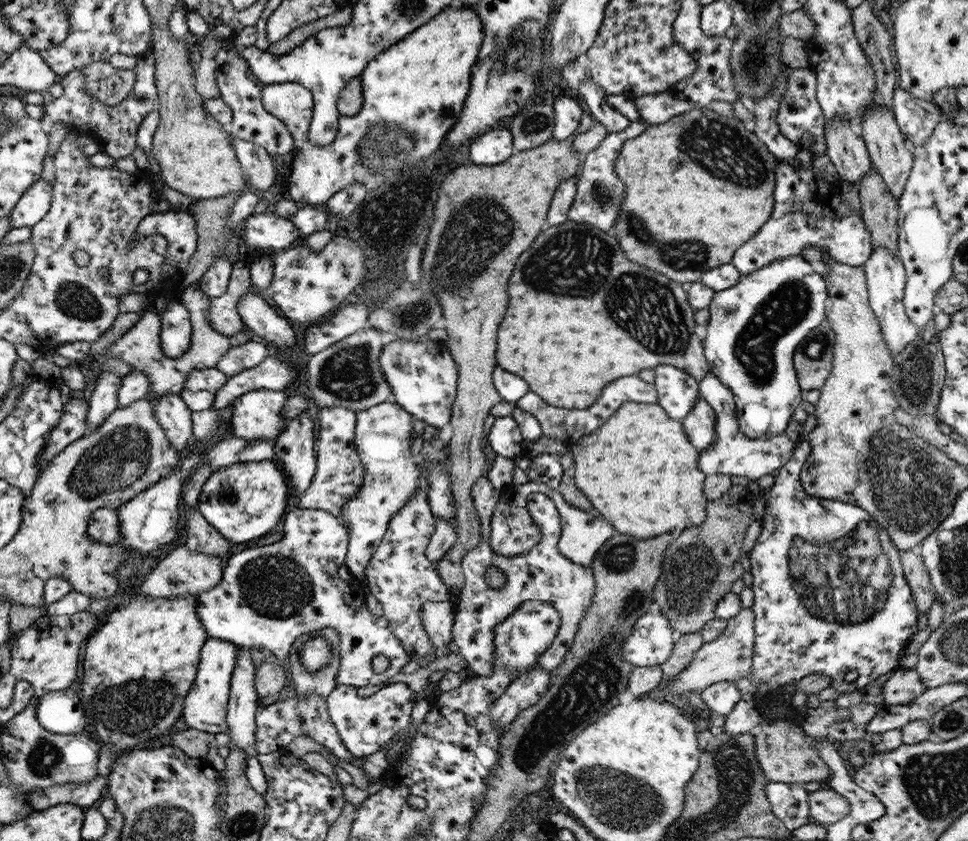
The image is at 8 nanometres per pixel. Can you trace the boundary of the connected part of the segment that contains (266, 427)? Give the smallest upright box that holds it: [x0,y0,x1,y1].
[232,390,287,441]

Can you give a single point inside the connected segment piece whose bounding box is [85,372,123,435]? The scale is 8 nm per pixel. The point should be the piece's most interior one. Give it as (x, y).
(103, 402)

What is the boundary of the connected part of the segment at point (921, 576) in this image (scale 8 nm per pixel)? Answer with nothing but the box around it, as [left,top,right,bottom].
[900,550,935,614]

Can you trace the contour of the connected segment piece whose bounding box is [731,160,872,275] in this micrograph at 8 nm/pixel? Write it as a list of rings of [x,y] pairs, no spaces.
[[[780,160],[775,170],[774,210],[768,222],[736,250],[731,262],[740,274],[750,274],[780,257],[798,256],[808,245],[817,245],[825,258],[860,266],[872,252],[870,230],[862,216],[841,198],[839,186],[824,181],[820,171],[794,169],[792,162]]]

